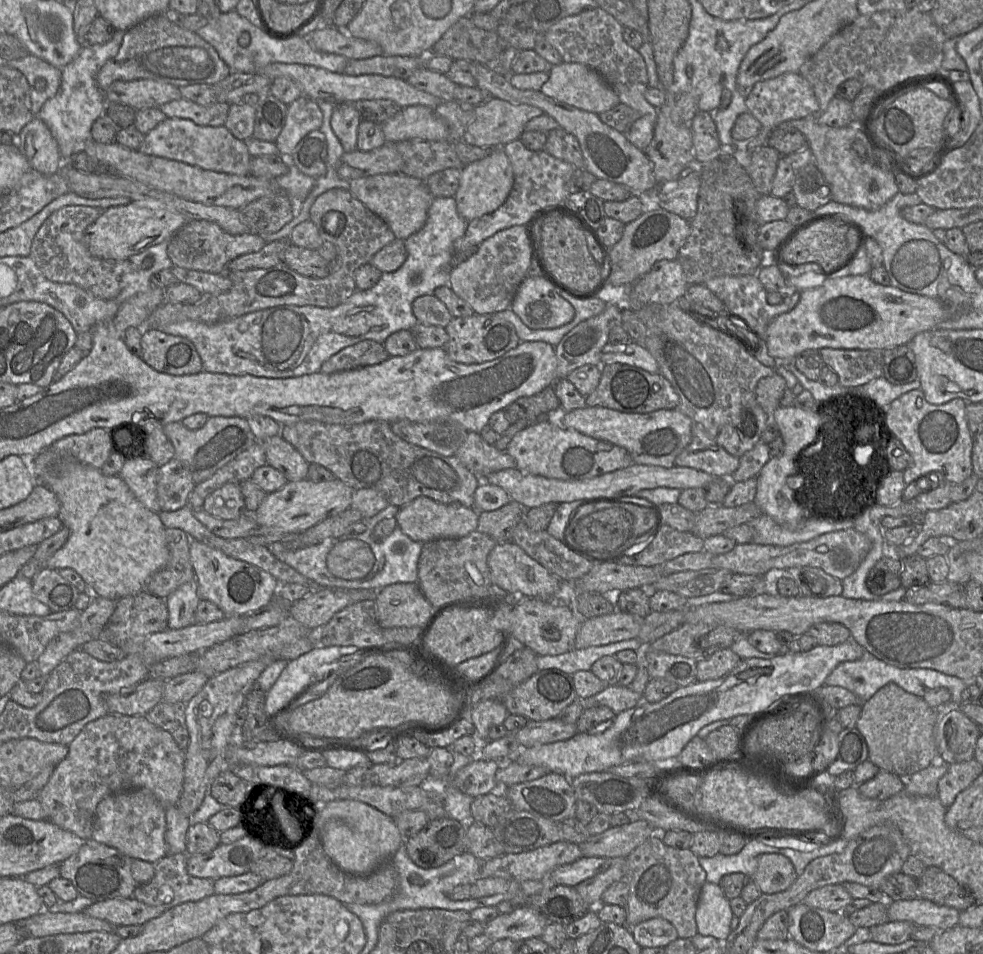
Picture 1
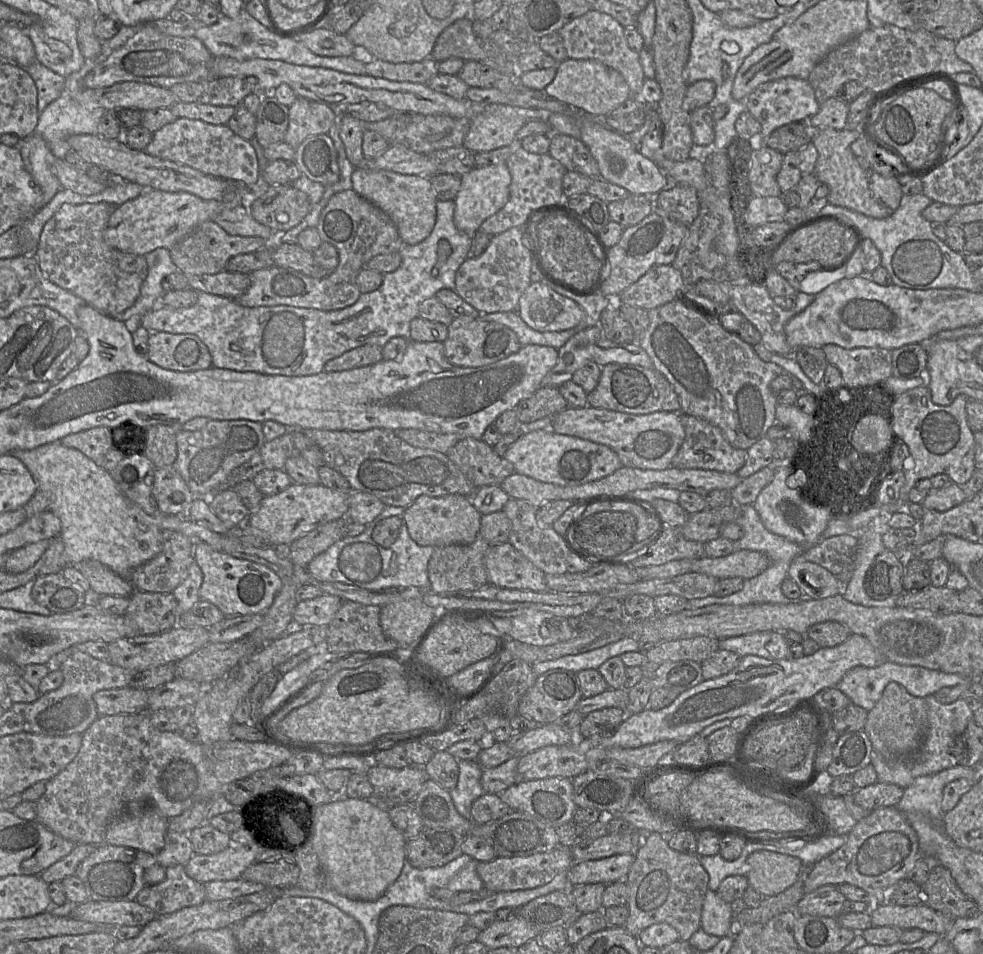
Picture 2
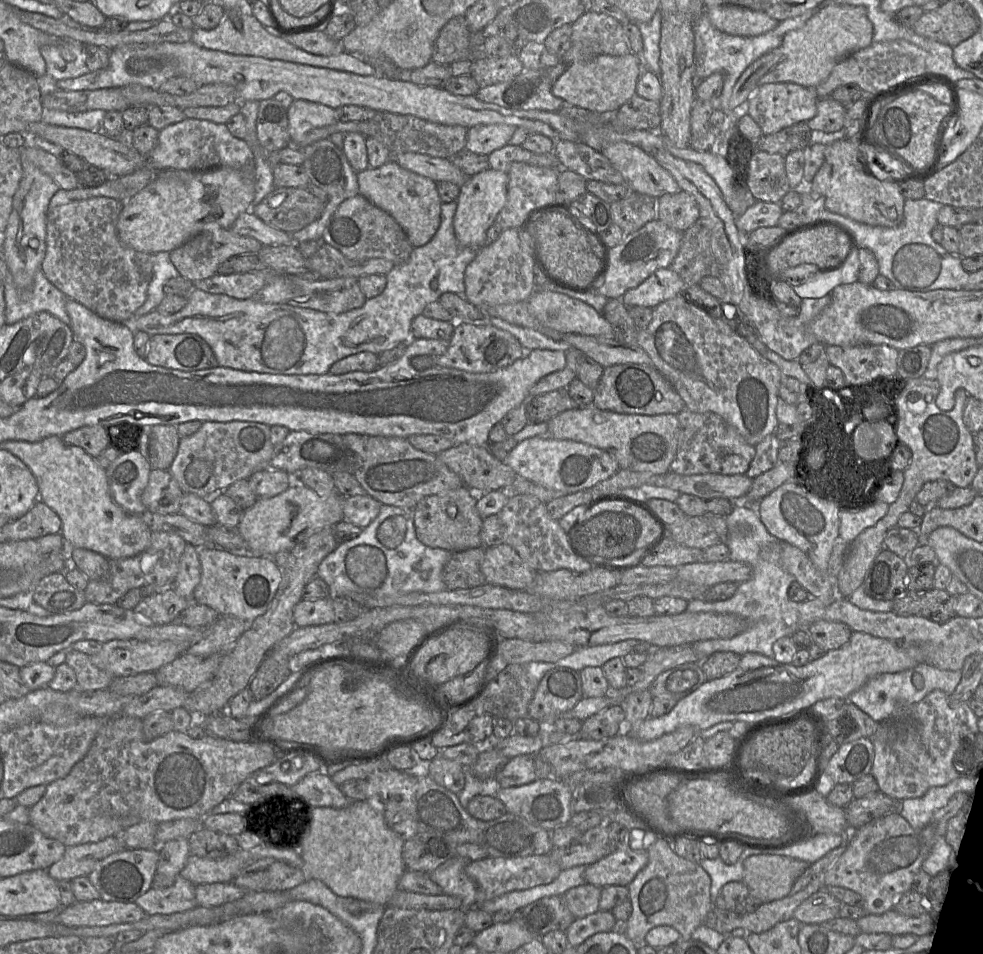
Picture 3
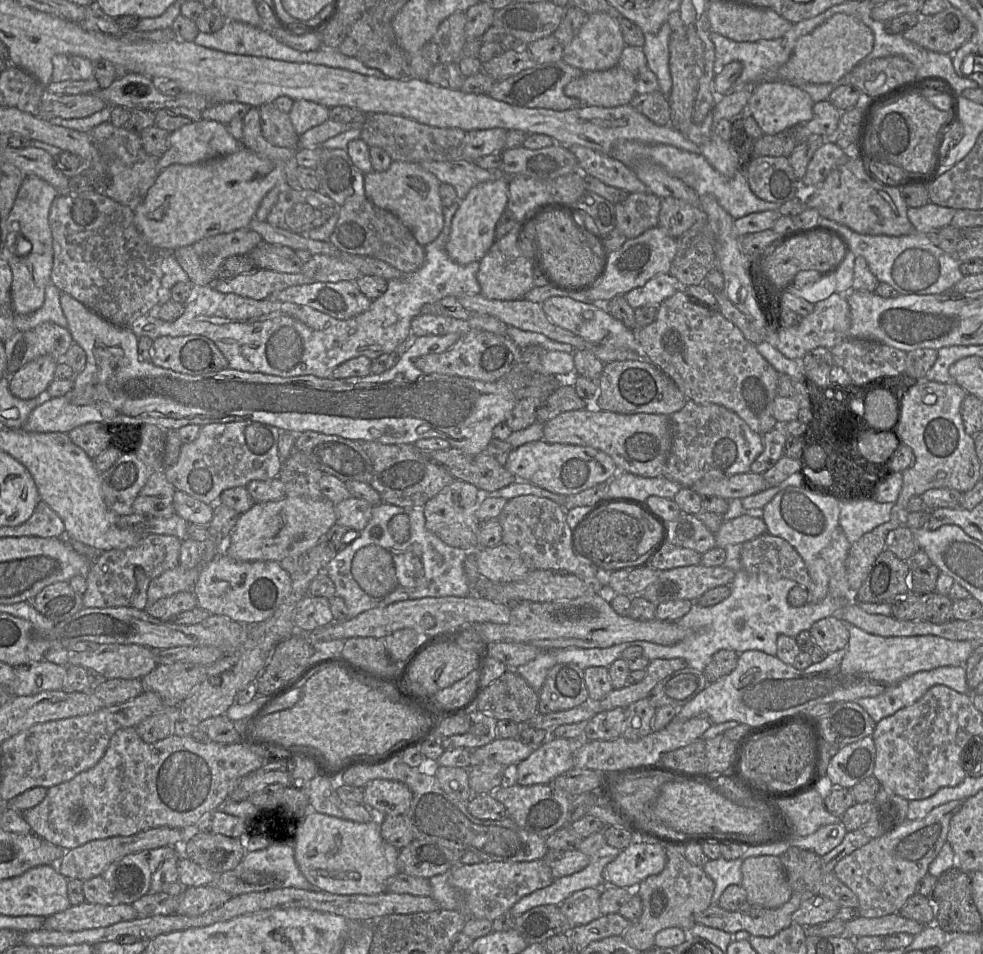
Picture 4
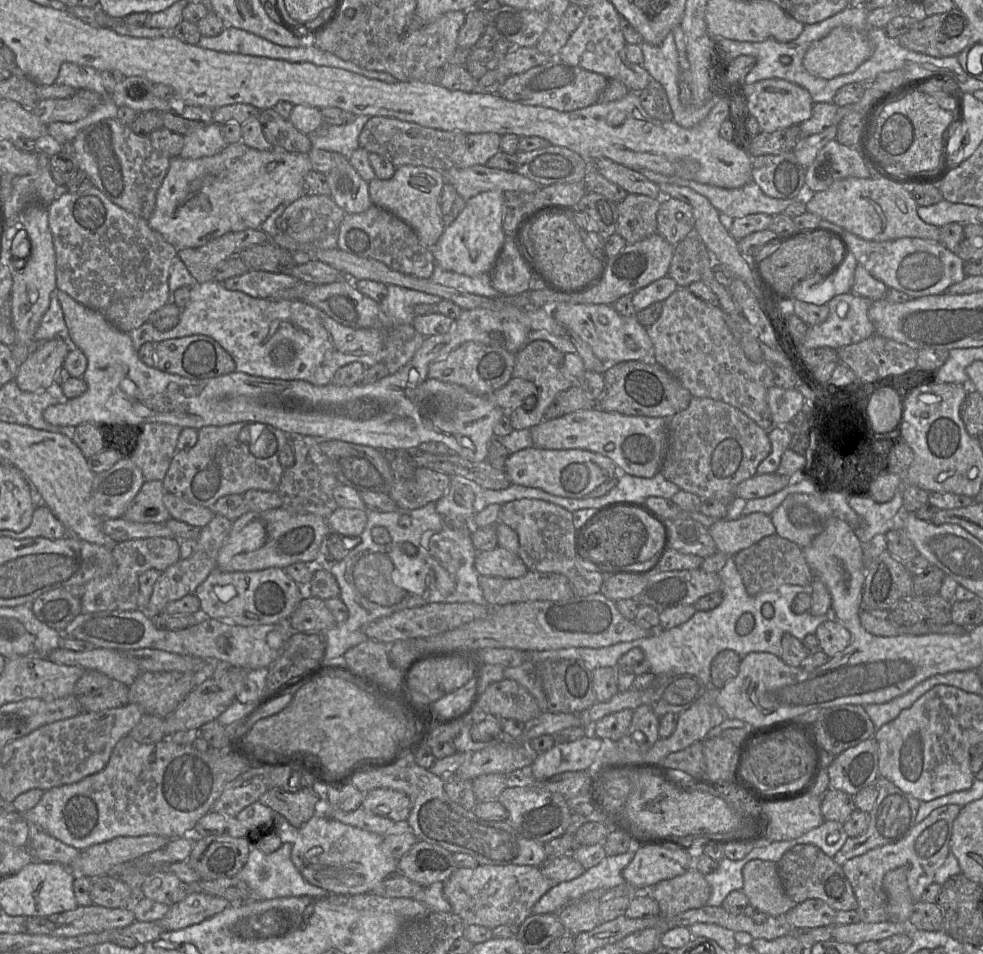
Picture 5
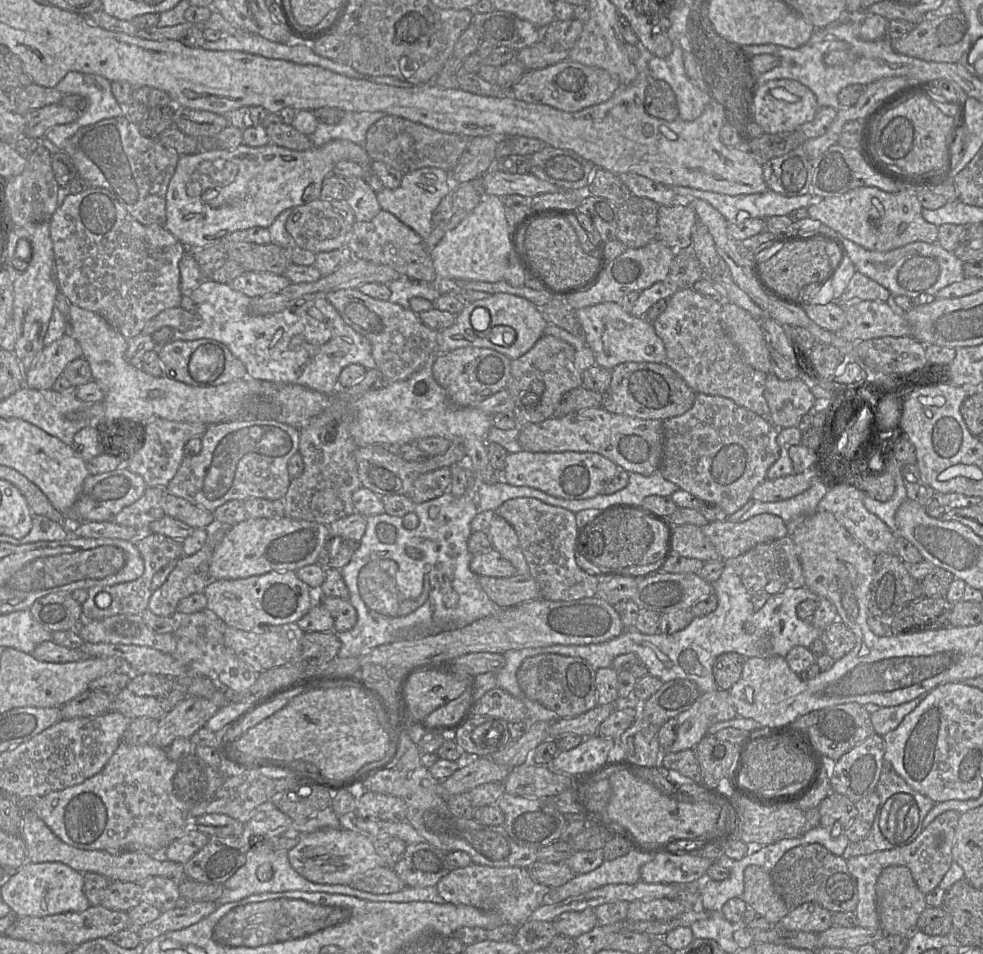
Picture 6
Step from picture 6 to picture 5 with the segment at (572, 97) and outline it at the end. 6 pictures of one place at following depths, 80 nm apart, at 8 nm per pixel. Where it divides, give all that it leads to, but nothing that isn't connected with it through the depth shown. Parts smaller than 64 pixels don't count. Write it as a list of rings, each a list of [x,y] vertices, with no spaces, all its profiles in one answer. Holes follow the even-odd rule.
[[[551,58],[545,64],[523,73],[509,76],[497,94],[506,100],[530,106],[542,106],[561,112],[570,112],[595,104],[608,84],[608,79],[578,66],[572,66],[559,58]]]

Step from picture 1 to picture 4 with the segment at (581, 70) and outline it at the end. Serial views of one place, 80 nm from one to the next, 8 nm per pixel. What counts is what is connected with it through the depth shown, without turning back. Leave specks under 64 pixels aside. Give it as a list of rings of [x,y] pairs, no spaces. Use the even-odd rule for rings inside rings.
[[[627,46],[623,49],[617,66],[606,71],[584,72],[568,83],[564,93],[579,99],[583,106],[612,108],[629,104],[636,92],[636,76],[647,68],[646,58],[641,47]]]

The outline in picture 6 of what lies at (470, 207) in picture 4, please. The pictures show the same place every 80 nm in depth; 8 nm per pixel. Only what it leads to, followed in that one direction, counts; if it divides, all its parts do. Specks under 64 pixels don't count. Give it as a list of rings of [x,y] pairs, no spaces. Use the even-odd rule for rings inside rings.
[[[487,195],[461,223],[445,233],[432,249],[431,258],[438,279],[499,282],[504,280],[513,252],[502,198]]]

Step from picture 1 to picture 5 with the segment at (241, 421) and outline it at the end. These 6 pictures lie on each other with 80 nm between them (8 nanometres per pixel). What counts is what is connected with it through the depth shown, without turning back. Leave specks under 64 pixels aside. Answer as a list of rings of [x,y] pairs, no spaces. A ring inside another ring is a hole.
[[[259,422],[202,427],[196,444],[188,450],[177,450],[173,456],[163,479],[164,488],[190,503],[209,508],[225,495],[244,494],[250,489],[277,491],[284,471],[279,455],[289,441],[283,431]]]

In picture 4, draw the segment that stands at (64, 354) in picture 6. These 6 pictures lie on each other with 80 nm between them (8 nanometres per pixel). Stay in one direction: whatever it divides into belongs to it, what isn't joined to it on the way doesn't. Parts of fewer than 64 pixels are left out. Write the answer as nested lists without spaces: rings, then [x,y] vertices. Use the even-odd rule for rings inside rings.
[[[44,355],[23,365],[10,376],[11,394],[19,399],[28,400],[45,392],[55,379],[55,369],[59,361],[61,360]]]

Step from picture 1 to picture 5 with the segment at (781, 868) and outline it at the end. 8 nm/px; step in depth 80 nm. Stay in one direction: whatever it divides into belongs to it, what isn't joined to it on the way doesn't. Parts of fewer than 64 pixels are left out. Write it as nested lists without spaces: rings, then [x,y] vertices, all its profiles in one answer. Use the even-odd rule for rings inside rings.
[[[760,859],[748,861],[742,868],[743,889],[755,910],[767,916],[787,914],[796,905],[784,892],[777,863]]]

